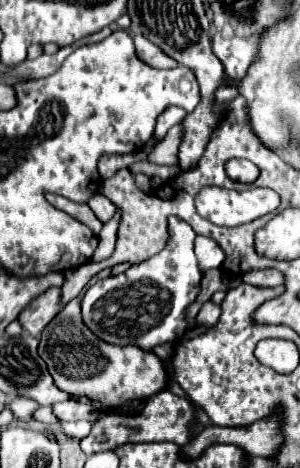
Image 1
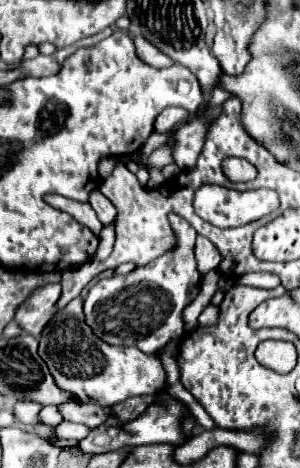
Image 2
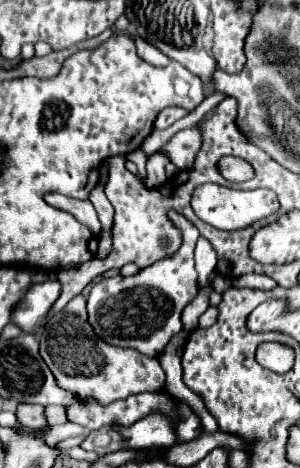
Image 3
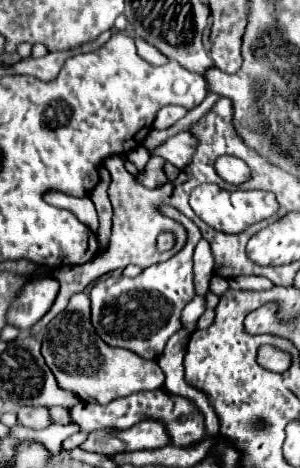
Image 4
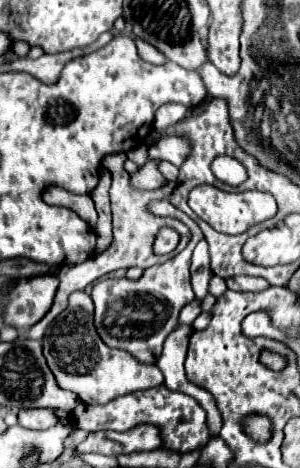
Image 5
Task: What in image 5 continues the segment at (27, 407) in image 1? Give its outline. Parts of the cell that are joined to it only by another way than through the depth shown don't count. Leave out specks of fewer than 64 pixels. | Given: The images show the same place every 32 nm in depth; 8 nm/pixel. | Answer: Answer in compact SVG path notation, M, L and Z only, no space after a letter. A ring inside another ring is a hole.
M38 408L38 410L20 410L18 414L18 424L30 430L46 430L52 424L58 424L58 418L54 410L48 408Z

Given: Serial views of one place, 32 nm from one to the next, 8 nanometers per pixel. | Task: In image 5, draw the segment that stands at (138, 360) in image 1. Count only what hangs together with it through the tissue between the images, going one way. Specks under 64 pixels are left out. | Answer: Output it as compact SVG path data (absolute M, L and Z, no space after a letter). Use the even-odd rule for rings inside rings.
M74 292L68 308L48 326L44 336L44 356L60 388L74 392L84 404L108 404L116 396L146 390L162 384L164 376L158 366L136 362L124 350L108 348L94 328L94 304L90 294Z

